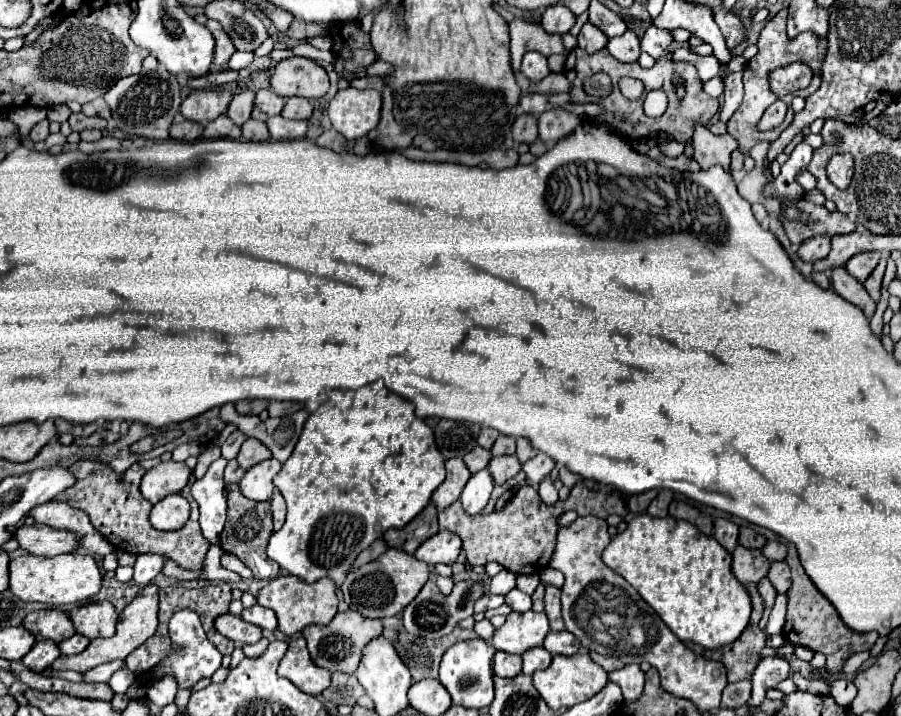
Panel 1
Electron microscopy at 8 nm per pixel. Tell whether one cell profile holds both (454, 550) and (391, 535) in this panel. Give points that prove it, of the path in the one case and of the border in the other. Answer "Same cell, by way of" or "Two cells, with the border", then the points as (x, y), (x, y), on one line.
Two cells, with the border (414, 555), (414, 552), (416, 552), (416, 550), (428, 538), (431, 538), (432, 536), (434, 536), (434, 534), (437, 534), (439, 532), (439, 529)

